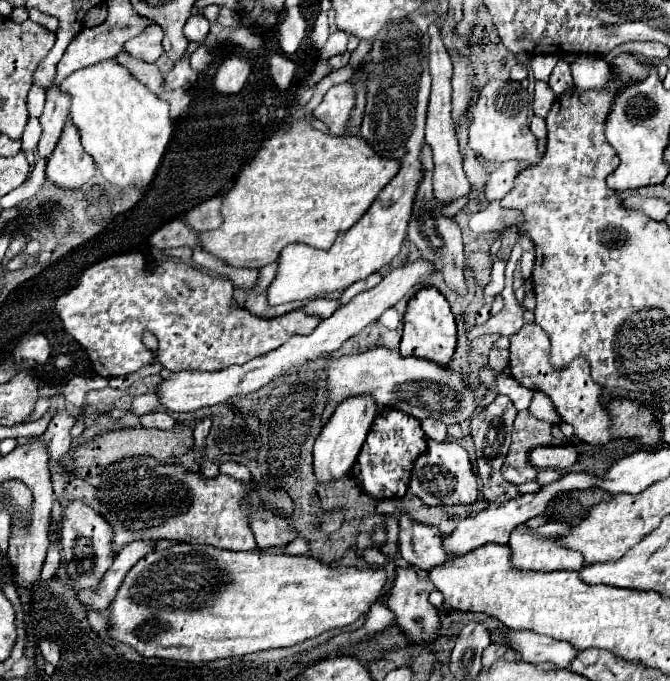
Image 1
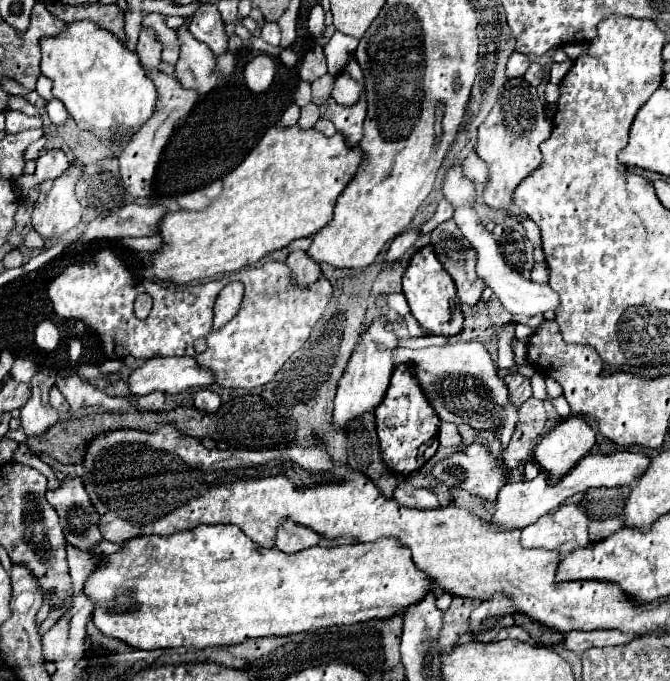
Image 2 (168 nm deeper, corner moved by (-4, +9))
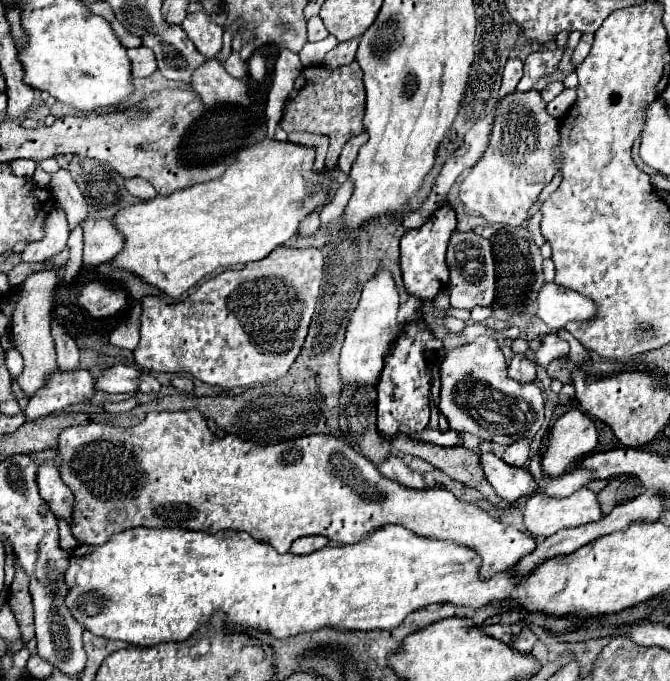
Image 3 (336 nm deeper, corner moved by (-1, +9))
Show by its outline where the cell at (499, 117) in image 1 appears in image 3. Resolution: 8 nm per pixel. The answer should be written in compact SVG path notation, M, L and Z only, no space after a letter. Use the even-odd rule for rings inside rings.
M540 91L510 93L500 101L486 153L460 185L462 203L480 213L488 223L522 225L528 219L530 207L538 201L538 195L560 167L560 159L552 155L558 143L558 123L546 111Z

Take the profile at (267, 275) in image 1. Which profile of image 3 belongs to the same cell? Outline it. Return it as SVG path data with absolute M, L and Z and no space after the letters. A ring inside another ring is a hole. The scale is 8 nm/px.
M348 177L348 179L338 187L334 199L320 211L320 221L322 221L322 223L332 223L334 219L338 219L338 217L344 213L352 191L354 191L354 183L352 183L352 179Z

